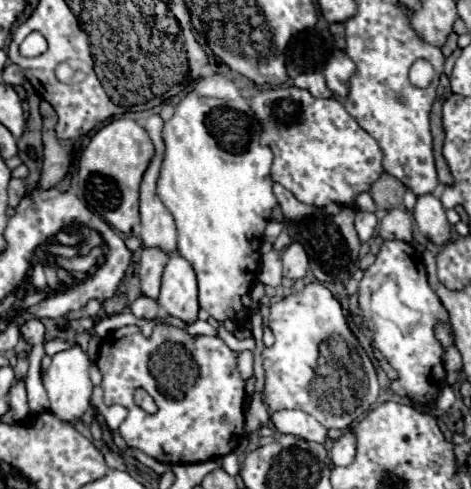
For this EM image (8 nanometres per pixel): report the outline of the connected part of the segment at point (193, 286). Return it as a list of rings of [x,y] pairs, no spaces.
[[[171,255],[163,271],[163,285],[159,295],[159,307],[167,315],[177,317],[185,323],[197,321],[199,303],[197,303],[197,281],[193,267],[181,257]]]

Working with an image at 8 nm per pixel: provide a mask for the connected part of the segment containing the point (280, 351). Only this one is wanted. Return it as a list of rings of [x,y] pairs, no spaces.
[[[313,281],[301,293],[291,293],[273,303],[269,327],[275,343],[263,349],[263,397],[271,411],[301,409],[313,415],[323,427],[345,431],[377,401],[379,381],[375,367],[351,331],[341,299],[323,283]]]

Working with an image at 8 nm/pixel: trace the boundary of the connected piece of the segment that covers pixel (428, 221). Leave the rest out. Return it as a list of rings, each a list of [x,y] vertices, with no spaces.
[[[419,195],[417,205],[413,209],[413,217],[415,217],[419,231],[427,239],[431,239],[435,245],[443,245],[451,237],[451,225],[447,223],[445,207],[441,205],[437,197]]]

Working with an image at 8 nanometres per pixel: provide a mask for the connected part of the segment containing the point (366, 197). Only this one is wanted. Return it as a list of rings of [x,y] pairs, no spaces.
[[[359,193],[351,205],[355,211],[375,211],[375,203],[369,193]]]

